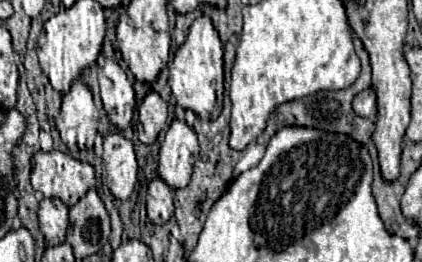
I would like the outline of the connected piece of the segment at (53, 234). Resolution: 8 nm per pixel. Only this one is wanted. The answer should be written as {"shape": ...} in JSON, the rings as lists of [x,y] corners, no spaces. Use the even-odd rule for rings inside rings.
{"shape":[[[44,198],[38,210],[40,230],[50,246],[64,244],[68,230],[68,206],[58,198]]]}

